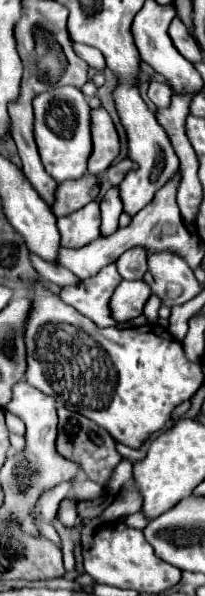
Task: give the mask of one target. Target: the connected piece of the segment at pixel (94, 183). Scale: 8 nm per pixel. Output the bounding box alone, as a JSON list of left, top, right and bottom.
[52,175,100,217]

